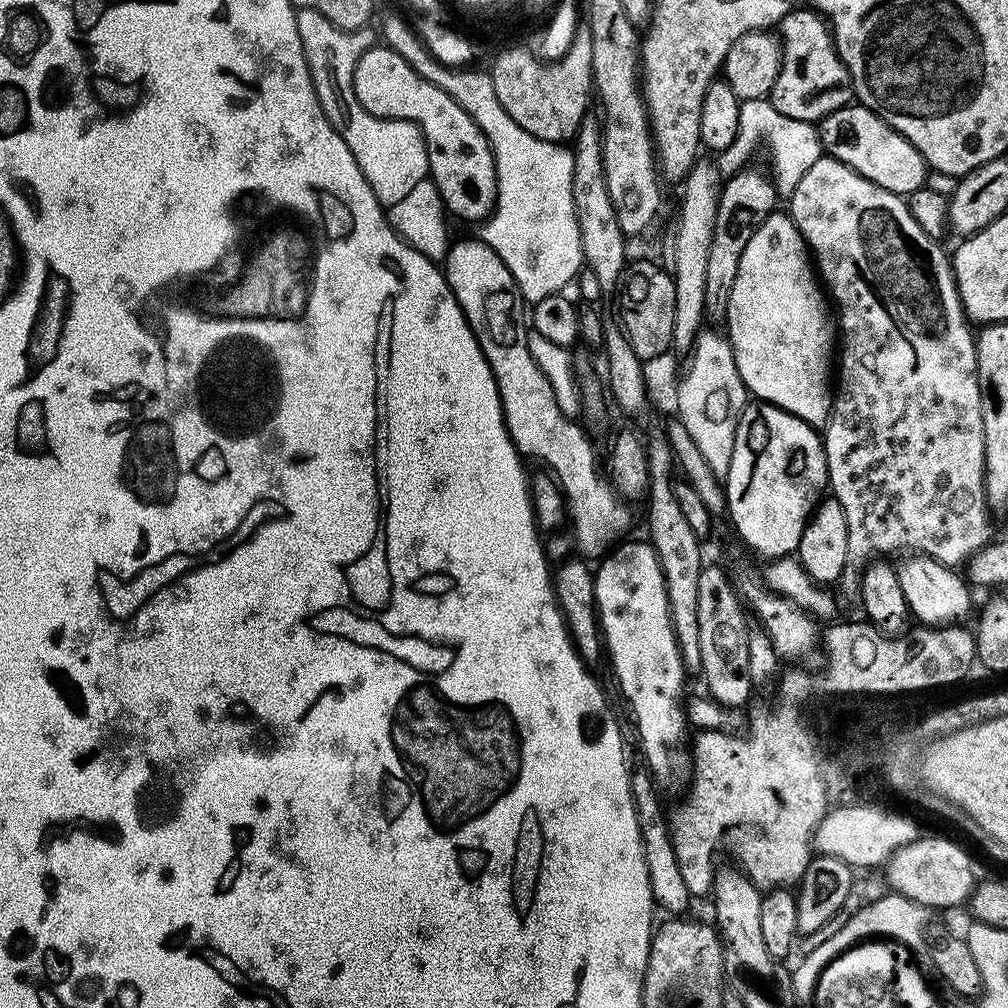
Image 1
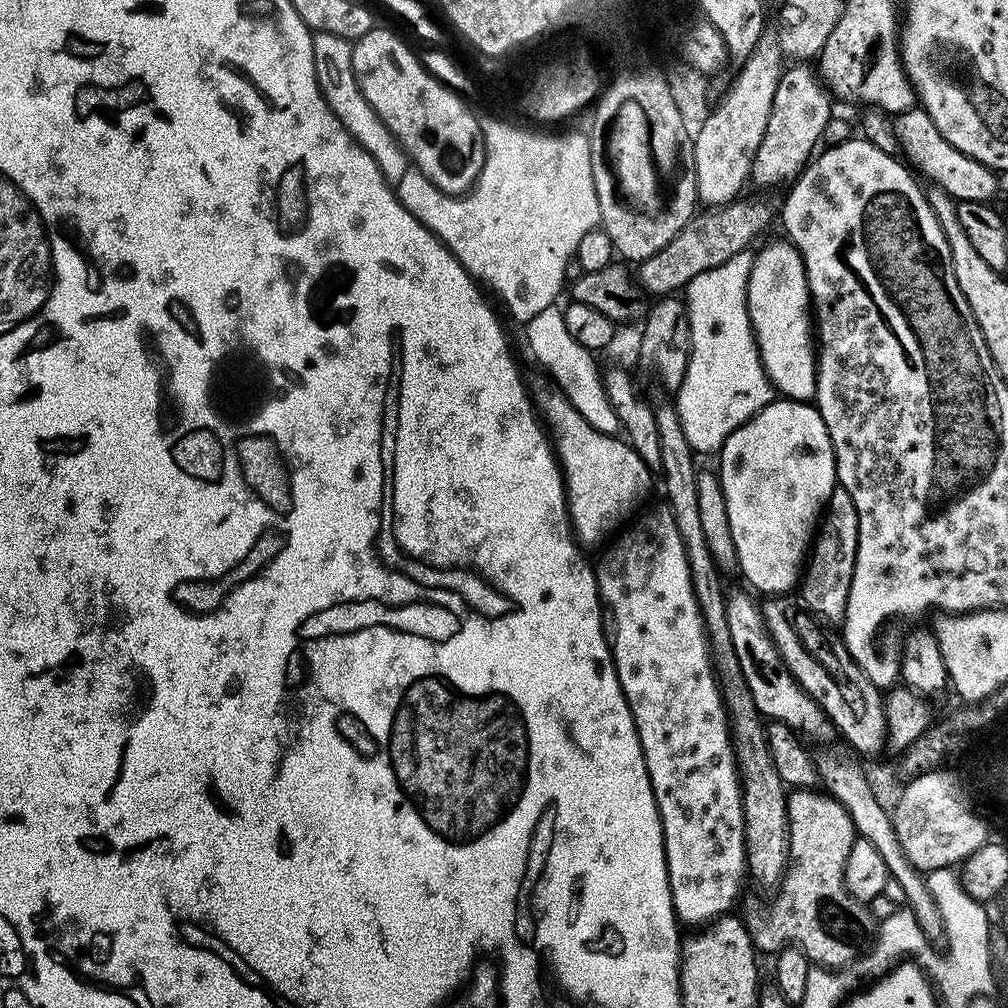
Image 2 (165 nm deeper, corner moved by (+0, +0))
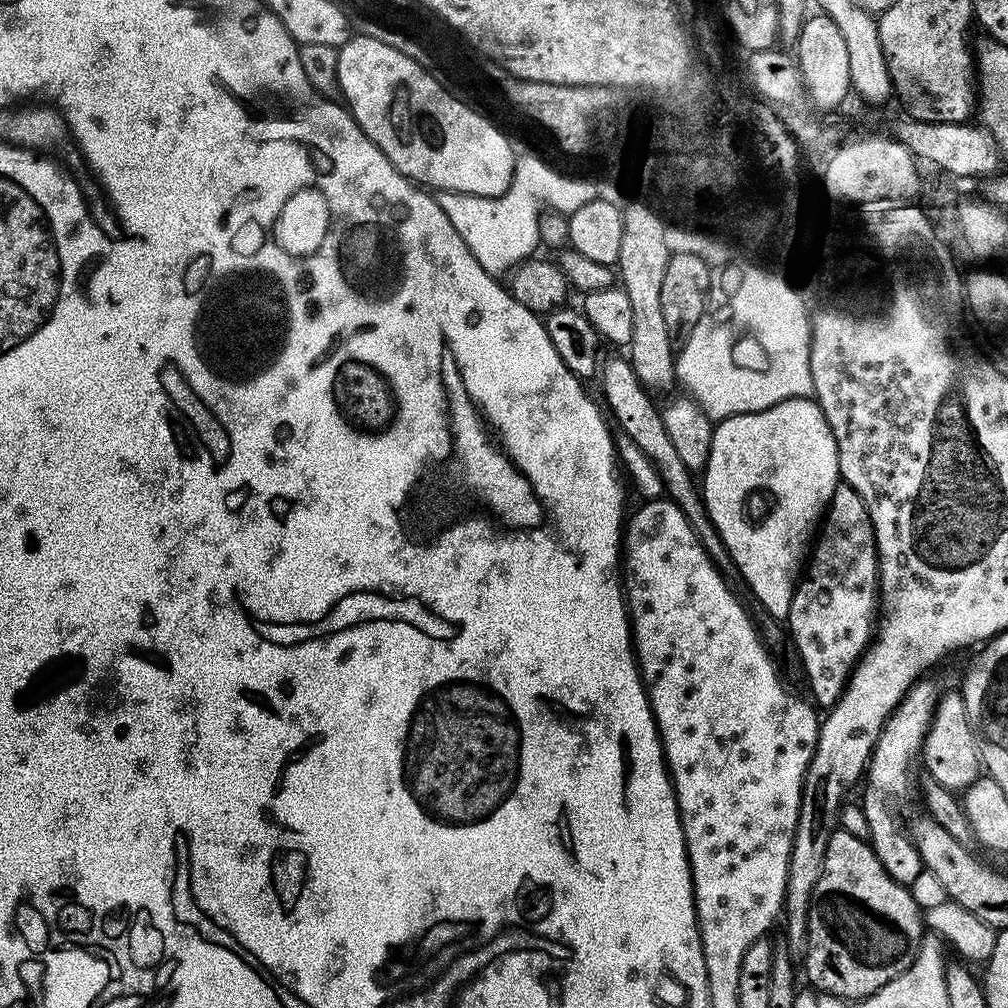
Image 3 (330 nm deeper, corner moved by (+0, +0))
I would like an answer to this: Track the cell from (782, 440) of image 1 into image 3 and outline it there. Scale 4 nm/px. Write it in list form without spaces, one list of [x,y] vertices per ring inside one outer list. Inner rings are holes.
[[[801,398],[799,400],[783,400],[774,406],[770,406],[761,412],[747,412],[737,416],[728,416],[719,421],[712,429],[712,445],[710,446],[710,458],[703,470],[702,495],[704,498],[704,509],[708,511],[712,524],[716,527],[716,533],[722,538],[724,549],[728,551],[728,559],[740,571],[742,579],[748,583],[750,591],[756,595],[756,600],[769,612],[771,619],[776,622],[787,621],[790,614],[790,602],[796,593],[796,585],[802,575],[802,569],[806,564],[806,557],[810,552],[810,545],[821,527],[826,515],[826,509],[832,495],[840,480],[840,463],[838,462],[838,446],[834,442],[834,434],[826,422],[824,412],[820,405],[812,398]]]

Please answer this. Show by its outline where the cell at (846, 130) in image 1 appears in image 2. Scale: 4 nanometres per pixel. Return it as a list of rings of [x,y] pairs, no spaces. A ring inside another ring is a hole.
[[[917,106],[909,112],[899,113],[894,120],[894,135],[899,151],[908,155],[907,163],[921,177],[924,175],[929,185],[946,190],[957,202],[965,200],[986,204],[995,201],[995,196],[1000,192],[1001,177],[982,162],[962,154],[962,150],[954,150],[954,146],[950,146],[950,142],[938,134],[938,126],[934,126],[930,114],[926,114],[923,108]]]

